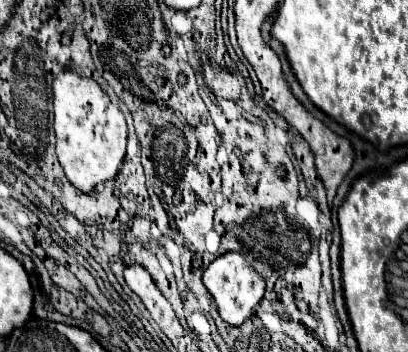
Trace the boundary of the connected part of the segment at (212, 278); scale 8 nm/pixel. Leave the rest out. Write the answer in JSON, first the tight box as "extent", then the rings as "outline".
{"extent":[203,253,265,327],"outline":[[[225,253],[219,255],[203,273],[203,283],[217,301],[219,315],[225,323],[233,327],[241,327],[247,319],[255,315],[257,303],[263,299],[265,293],[265,279],[251,267],[247,265],[245,257],[241,253]]]}

